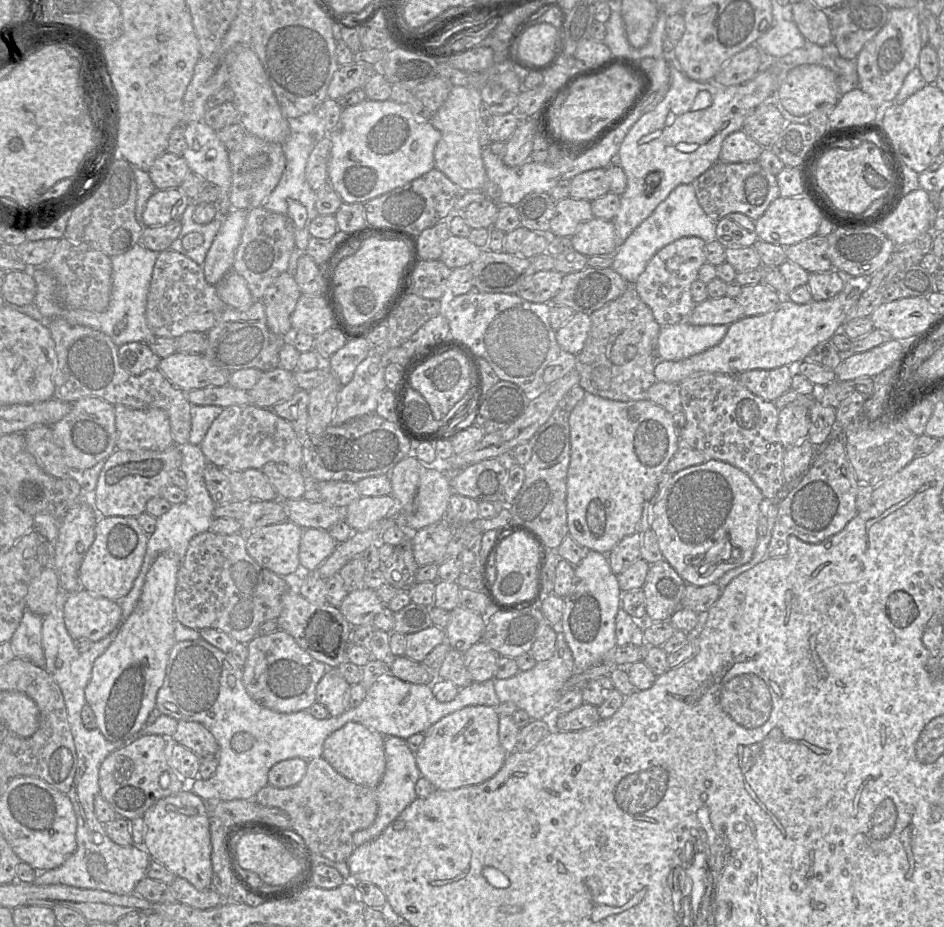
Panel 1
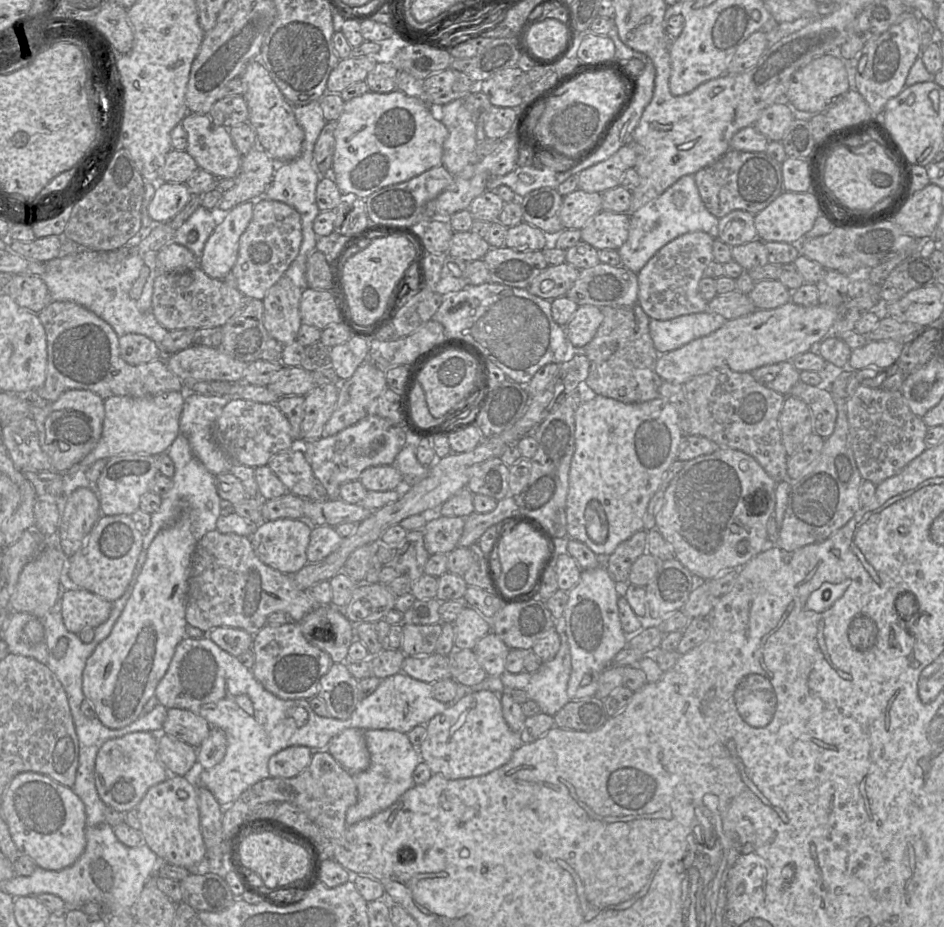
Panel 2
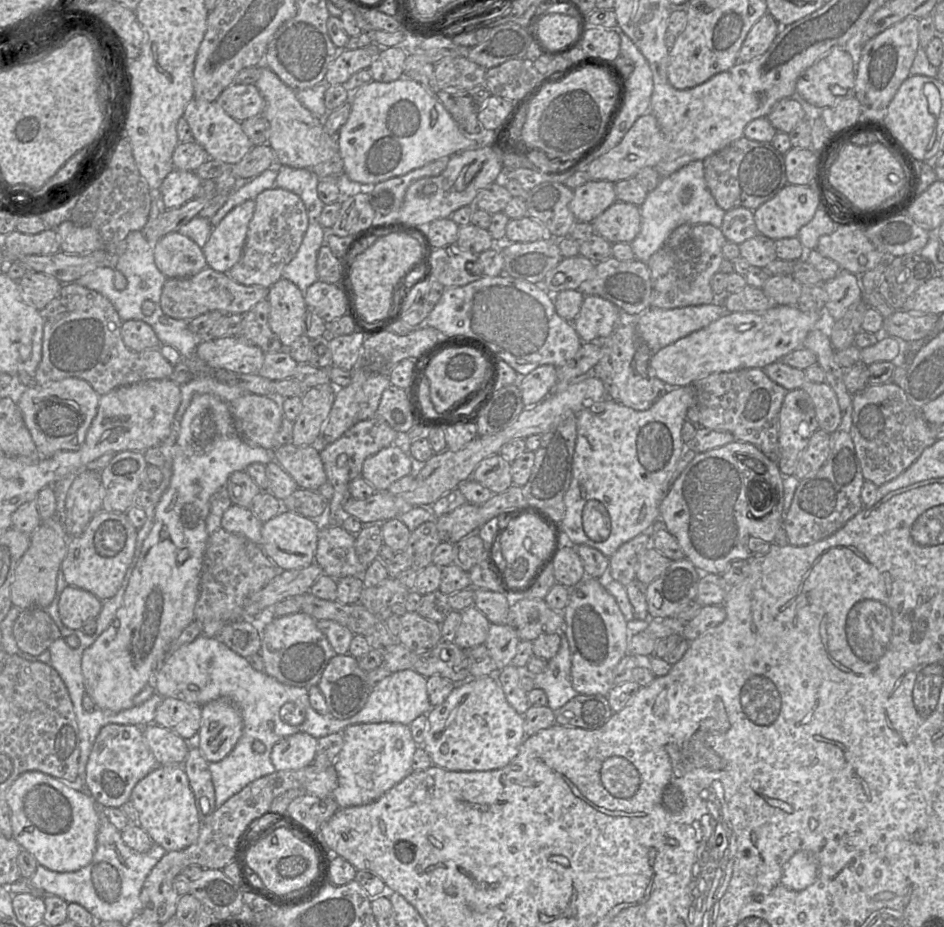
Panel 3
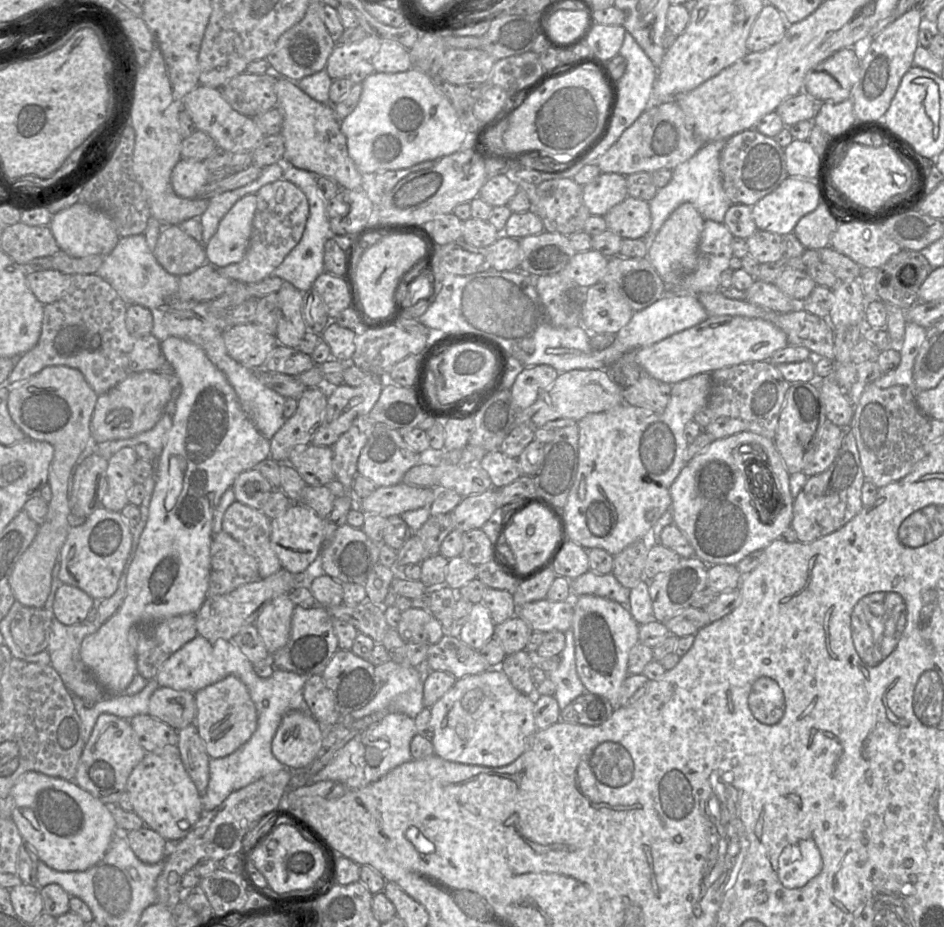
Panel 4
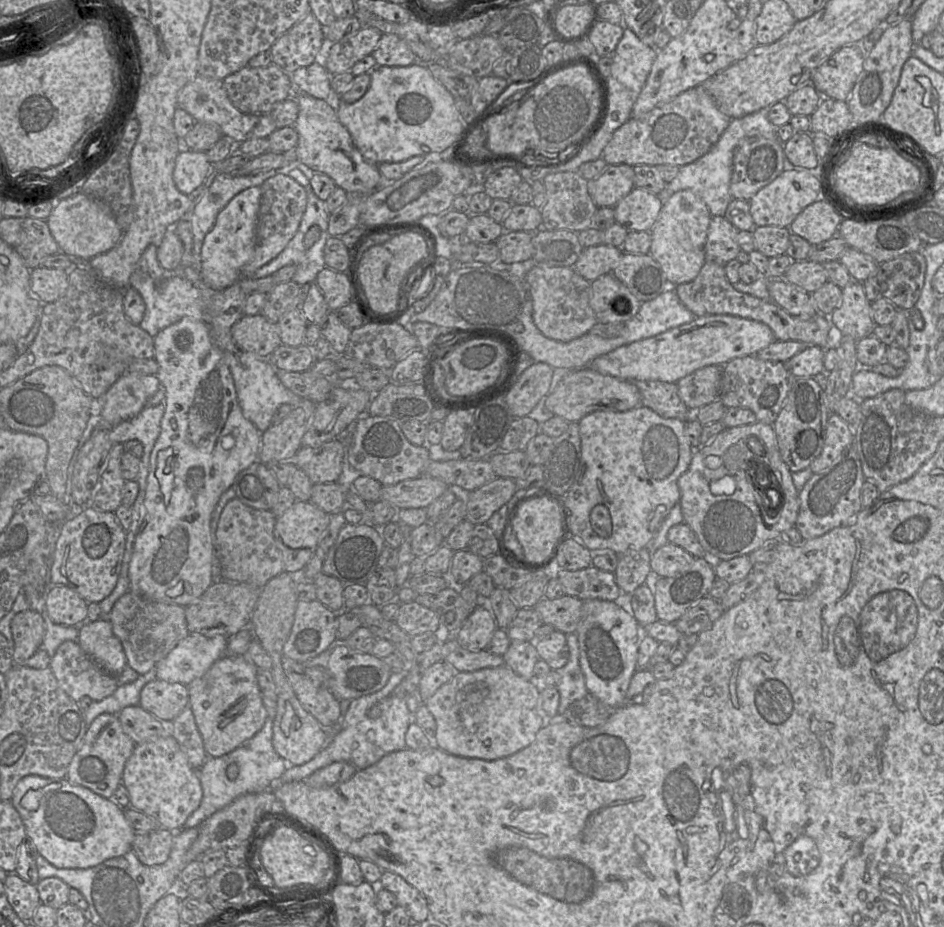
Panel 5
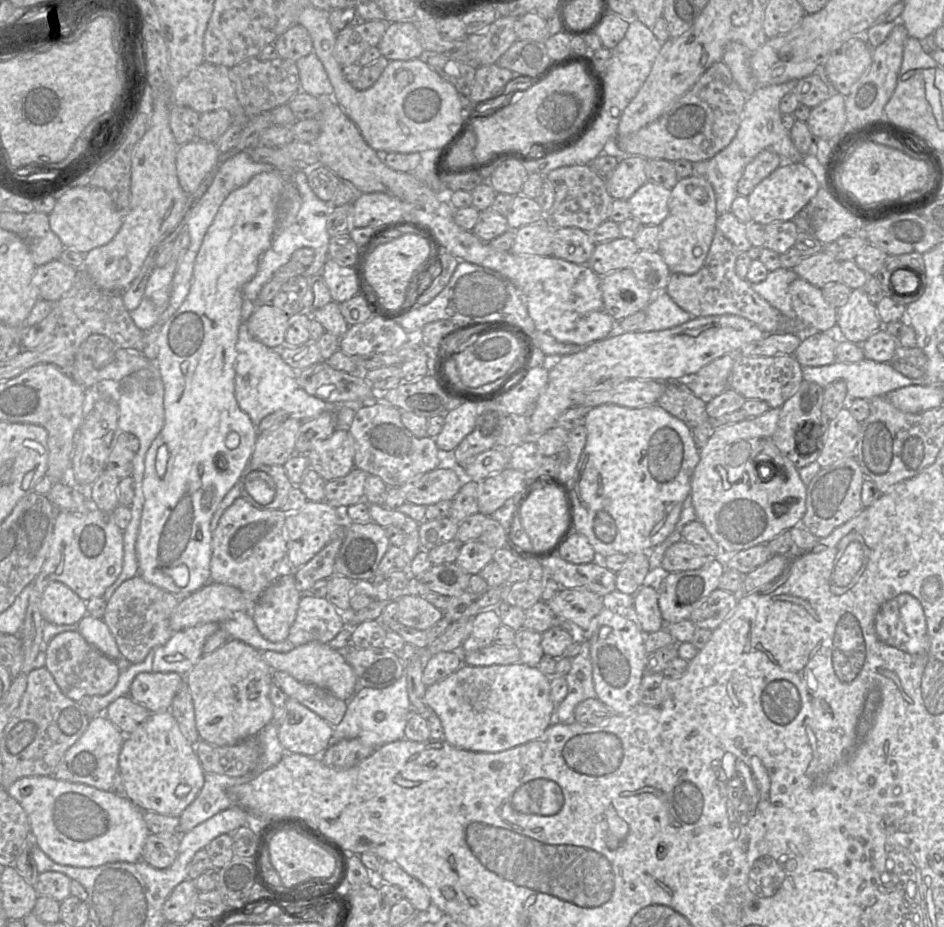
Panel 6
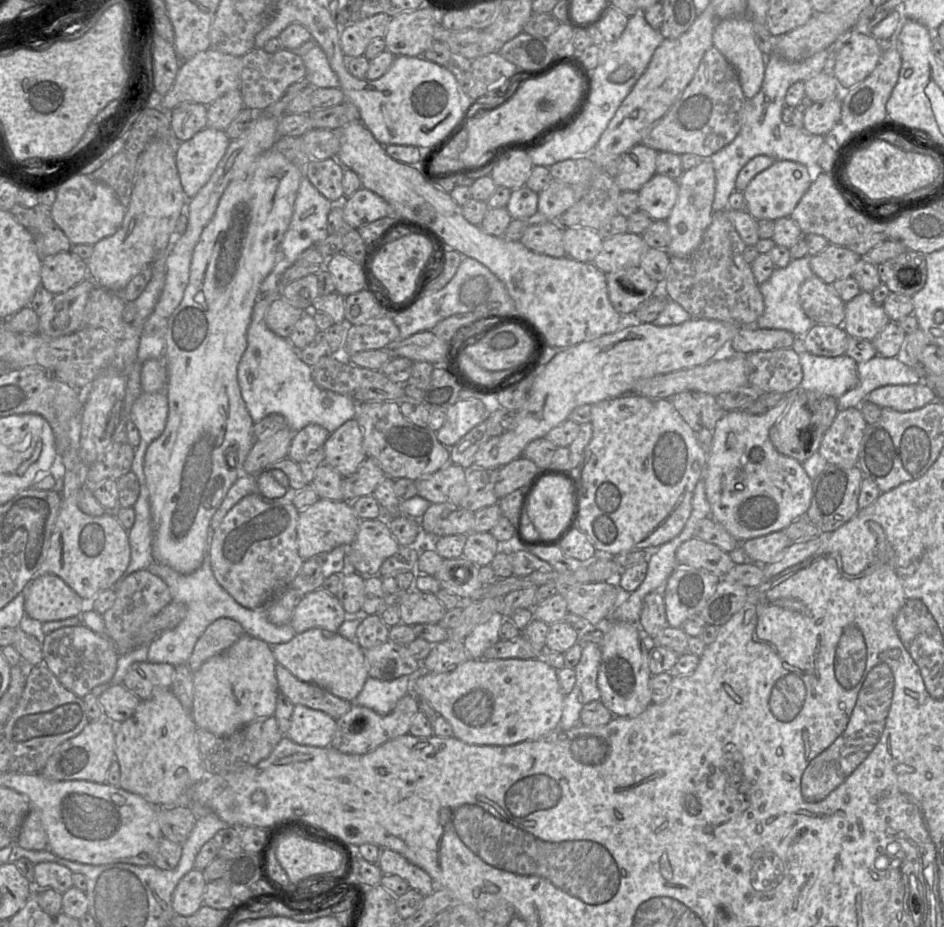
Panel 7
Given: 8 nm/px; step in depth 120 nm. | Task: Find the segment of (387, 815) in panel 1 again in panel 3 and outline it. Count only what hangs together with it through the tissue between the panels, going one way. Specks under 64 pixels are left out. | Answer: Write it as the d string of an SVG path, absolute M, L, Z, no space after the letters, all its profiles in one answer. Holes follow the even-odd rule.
M360 723L348 726L343 735L343 747L333 765L338 775L338 786L332 796L340 808L375 801L413 772L413 755L419 745L412 737L409 725Z

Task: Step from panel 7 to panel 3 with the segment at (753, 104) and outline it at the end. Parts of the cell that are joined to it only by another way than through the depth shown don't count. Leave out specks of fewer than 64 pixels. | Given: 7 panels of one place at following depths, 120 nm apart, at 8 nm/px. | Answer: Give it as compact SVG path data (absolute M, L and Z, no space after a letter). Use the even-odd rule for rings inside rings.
M694 160L676 172L662 179L660 184L648 193L640 206L641 228L637 237L631 242L635 259L648 263L650 257L666 242L670 234L680 225L711 224L721 229L726 211L712 196L704 177L703 160ZM685 188L692 190L692 198L688 204L680 200L680 193Z

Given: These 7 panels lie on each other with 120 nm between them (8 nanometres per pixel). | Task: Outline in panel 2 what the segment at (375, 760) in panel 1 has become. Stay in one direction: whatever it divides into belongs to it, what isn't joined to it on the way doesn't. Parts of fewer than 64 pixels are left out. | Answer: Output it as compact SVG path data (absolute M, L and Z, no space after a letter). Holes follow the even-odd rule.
M348 728L336 735L327 750L351 775L365 771L370 765L364 730Z

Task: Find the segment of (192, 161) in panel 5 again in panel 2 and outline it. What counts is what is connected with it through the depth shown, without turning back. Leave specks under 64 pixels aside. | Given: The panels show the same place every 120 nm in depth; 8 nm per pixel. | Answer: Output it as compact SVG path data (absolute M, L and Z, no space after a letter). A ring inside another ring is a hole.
M158 181L148 207L149 216L155 222L169 222L184 209L191 195L185 183Z

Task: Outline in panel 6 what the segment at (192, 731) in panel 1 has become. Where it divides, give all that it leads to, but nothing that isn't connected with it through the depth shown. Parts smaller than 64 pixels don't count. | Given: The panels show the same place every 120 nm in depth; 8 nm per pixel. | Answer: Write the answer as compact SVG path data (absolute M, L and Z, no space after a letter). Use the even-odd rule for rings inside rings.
M141 672L133 680L129 696L151 713L170 710L173 698L185 683L177 672Z

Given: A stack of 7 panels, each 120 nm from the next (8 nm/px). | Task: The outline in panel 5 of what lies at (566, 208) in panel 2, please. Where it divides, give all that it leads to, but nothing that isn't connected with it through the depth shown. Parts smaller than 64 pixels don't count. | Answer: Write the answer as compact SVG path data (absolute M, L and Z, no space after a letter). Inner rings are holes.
M628 164L608 165L598 178L588 181L588 192L598 208L614 207L634 188L634 167Z

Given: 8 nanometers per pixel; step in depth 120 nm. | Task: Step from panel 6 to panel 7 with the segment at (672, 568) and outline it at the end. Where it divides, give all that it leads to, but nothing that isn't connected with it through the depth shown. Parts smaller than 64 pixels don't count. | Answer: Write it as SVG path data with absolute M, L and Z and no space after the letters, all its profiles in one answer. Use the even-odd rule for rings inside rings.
M695 537L676 550L676 567L689 566L723 577L734 565L728 552Z

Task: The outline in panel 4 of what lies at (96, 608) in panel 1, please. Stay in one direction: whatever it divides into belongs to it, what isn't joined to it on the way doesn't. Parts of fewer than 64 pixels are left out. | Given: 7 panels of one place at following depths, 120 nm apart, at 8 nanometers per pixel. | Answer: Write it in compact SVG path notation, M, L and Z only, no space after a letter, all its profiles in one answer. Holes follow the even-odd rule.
M63 583L55 594L53 612L64 625L86 622L86 617L98 601L76 586Z

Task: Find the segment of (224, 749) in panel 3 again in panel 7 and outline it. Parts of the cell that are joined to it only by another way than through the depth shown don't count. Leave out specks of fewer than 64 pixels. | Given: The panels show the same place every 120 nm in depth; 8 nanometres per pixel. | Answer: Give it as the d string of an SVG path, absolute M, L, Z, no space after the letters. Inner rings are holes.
M243 635L228 649L206 660L193 673L193 704L191 716L197 726L219 737L230 736L245 725L273 716L279 692L275 676L276 660L272 646L249 635Z

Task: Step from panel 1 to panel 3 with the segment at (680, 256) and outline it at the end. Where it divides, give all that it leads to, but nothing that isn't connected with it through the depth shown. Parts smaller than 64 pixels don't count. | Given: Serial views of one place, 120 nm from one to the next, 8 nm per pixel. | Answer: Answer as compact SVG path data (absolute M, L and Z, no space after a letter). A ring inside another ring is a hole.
M697 224L682 244L674 248L663 245L655 252L647 263L652 284L651 307L671 309L716 302L718 297L711 288L711 279L724 260L722 248L726 241L720 228Z

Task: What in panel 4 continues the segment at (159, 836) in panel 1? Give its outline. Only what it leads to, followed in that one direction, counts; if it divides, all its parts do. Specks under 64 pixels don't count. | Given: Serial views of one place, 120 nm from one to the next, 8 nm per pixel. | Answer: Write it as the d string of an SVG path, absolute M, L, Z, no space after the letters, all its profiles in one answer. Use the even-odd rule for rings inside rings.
M165 746L147 752L129 775L126 792L130 796L134 812L144 821L145 826L155 830L165 840L182 840L203 816L202 797L186 772L176 746Z

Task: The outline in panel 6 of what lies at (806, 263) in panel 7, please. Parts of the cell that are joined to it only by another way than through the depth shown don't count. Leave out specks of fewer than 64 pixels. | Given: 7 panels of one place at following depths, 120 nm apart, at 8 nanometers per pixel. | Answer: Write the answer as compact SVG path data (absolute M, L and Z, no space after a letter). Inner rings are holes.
M779 268L769 272L762 282L750 283L750 286L785 317L796 319L789 294L789 285L797 278L798 275L793 269Z

